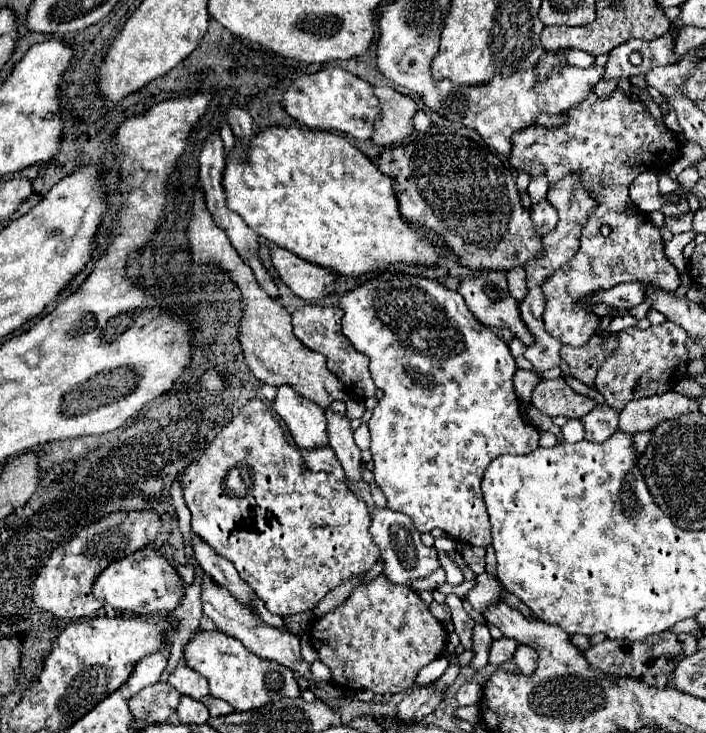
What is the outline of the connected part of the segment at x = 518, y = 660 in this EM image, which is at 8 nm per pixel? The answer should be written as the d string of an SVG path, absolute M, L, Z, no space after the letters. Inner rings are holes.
M518 645L516 653L514 653L514 663L518 665L520 673L532 675L536 671L536 665L538 665L538 653L526 645Z

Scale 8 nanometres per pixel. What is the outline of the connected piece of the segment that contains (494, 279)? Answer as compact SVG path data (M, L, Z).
M486 271L484 275L470 275L464 281L460 281L458 285L458 293L466 299L468 309L474 313L474 317L488 327L508 327L516 337L520 337L524 341L524 345L530 345L534 339L528 333L528 329L524 327L522 319L520 319L520 311L518 311L518 301L510 295L508 291L508 281L506 275L500 271Z

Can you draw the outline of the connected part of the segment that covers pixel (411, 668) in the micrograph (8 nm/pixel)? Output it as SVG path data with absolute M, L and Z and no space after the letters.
M386 575L358 585L344 603L316 617L310 627L318 659L330 667L332 683L346 691L372 691L376 695L400 693L414 685L418 671L444 655L448 631L432 617L420 595L406 585L386 581Z

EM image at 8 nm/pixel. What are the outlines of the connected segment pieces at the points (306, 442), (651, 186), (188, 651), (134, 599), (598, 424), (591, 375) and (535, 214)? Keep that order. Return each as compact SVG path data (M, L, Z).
M280 385L274 399L274 411L288 425L300 449L328 445L324 409L294 391L292 385Z
M644 171L630 185L630 199L646 213L658 211L664 203L676 203L678 197L662 195L658 191L658 175Z
M198 629L196 635L188 641L188 645L184 645L182 653L184 653L186 665L208 679L210 695L224 699L236 711L250 711L250 709L258 709L278 697L298 697L300 695L292 669L250 653L238 639L234 639L222 631Z
M140 549L132 555L112 561L94 581L92 595L110 605L116 613L134 613L138 617L150 617L156 613L170 613L180 605L184 595L182 581L174 571L172 561L164 559L156 549Z
M596 405L588 415L584 415L580 419L584 431L586 431L586 439L594 441L594 443L604 443L608 441L614 431L618 429L618 411L610 409L608 405Z
M614 333L608 335L608 337L594 335L582 347L566 347L564 345L560 355L568 363L572 377L580 379L588 387L594 387L598 367L614 353L616 347L618 347L618 337Z
M542 199L538 203L534 203L530 207L530 213L532 213L532 219L536 223L536 229L538 233L544 237L546 231L554 229L554 225L558 223L558 211L552 207L552 203L548 199Z

